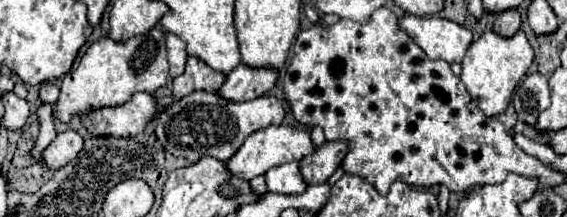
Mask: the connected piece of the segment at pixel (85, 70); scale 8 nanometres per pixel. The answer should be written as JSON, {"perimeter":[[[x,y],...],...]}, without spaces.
{"perimeter":[[[154,26],[150,32],[134,36],[126,42],[114,42],[102,38],[94,42],[82,56],[76,70],[70,70],[64,76],[60,88],[60,100],[56,102],[56,114],[62,122],[68,122],[70,116],[88,112],[90,108],[118,106],[132,98],[136,92],[154,94],[168,80],[168,58],[166,58],[166,34],[160,26]]]}

